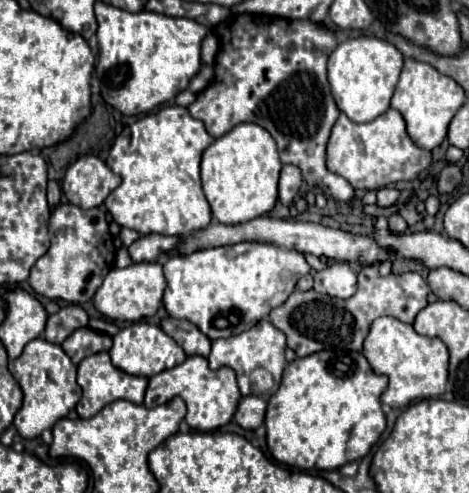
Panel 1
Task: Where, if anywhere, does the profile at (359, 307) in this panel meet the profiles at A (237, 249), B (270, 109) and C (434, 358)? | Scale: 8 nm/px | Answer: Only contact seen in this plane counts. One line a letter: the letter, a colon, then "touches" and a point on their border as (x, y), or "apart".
A: touches (281, 303)
B: apart
C: touches (377, 318)

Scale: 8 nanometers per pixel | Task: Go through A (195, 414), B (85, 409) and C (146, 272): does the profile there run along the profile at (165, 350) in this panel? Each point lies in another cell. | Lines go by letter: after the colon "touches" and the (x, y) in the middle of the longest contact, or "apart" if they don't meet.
A: touches (168, 368)
B: touches (122, 370)
C: touches (135, 321)

